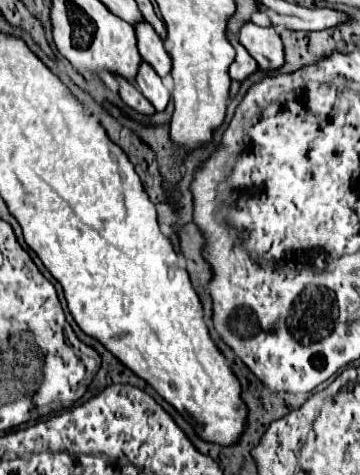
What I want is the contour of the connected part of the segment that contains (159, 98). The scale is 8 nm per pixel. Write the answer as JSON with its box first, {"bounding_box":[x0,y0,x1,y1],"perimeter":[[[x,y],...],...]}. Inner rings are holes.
{"bounding_box":[135,62,171,110],"perimeter":[[[141,62],[139,72],[137,72],[137,78],[135,78],[135,84],[141,90],[141,94],[149,102],[153,102],[155,110],[165,110],[165,106],[171,100],[171,92],[163,86],[161,76],[147,62]]]}

